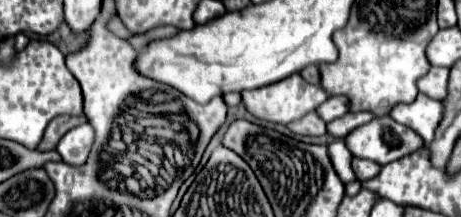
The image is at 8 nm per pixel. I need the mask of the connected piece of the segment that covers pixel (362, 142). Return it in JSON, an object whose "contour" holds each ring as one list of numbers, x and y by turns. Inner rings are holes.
{"contour":[[377,117,351,131,345,137,345,145,357,159,387,165,421,149,423,139,419,139,415,131,395,123,391,117]]}

